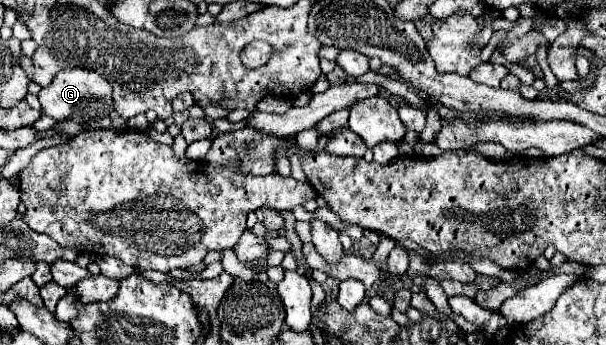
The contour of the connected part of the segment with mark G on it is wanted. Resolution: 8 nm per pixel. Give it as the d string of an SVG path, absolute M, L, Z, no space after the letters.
M76 67L60 71L48 87L40 89L38 99L42 103L42 111L56 121L72 119L76 123L82 123L84 119L96 119L98 115L100 115L100 119L108 117L112 111L112 87L110 87L110 83L102 75L98 75L96 71L76 69Z

